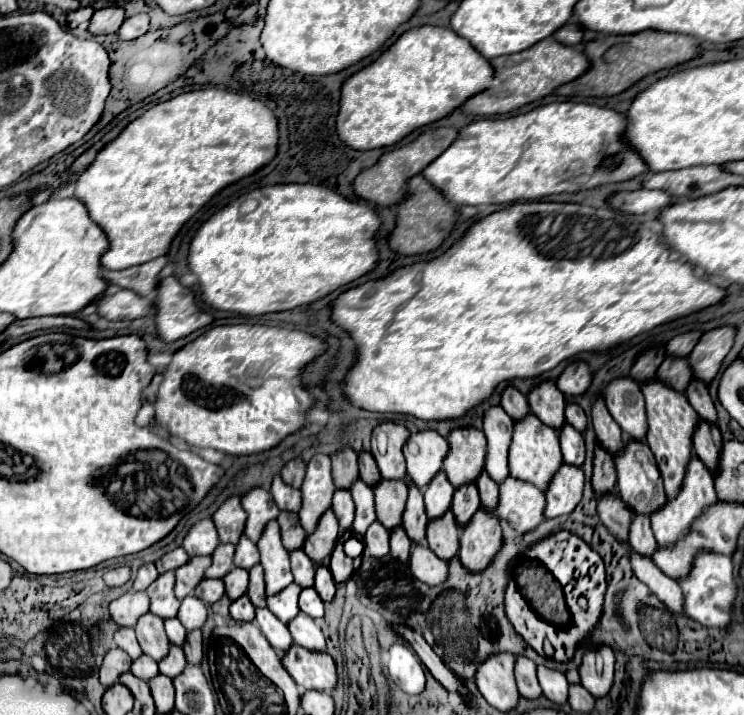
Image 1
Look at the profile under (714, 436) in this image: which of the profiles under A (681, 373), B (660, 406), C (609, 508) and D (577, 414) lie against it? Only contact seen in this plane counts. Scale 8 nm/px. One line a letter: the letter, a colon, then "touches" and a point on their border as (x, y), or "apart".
A: apart
B: touches (693, 438)
C: apart
D: apart

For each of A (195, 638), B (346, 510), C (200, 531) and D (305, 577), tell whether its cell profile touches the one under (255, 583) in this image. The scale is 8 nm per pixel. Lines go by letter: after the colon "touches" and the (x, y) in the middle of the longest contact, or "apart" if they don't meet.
A: apart
B: apart
C: apart
D: apart

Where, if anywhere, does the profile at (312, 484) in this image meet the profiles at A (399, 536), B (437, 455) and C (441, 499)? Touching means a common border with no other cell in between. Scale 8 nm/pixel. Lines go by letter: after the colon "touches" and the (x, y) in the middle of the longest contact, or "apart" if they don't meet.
A: apart
B: apart
C: apart

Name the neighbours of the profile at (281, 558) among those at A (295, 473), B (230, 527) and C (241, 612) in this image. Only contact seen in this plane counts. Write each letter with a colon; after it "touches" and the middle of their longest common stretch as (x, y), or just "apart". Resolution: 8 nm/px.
A: apart
B: apart
C: apart

